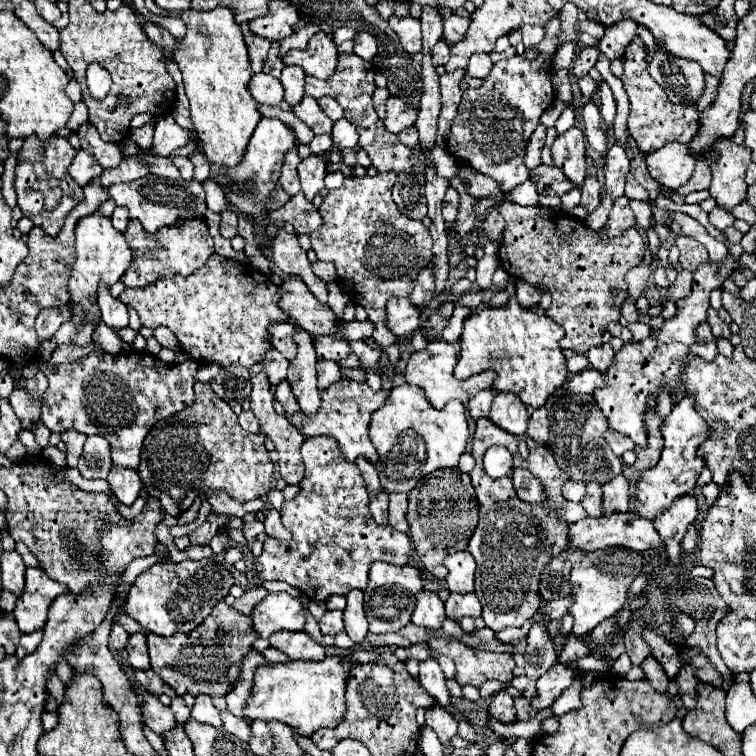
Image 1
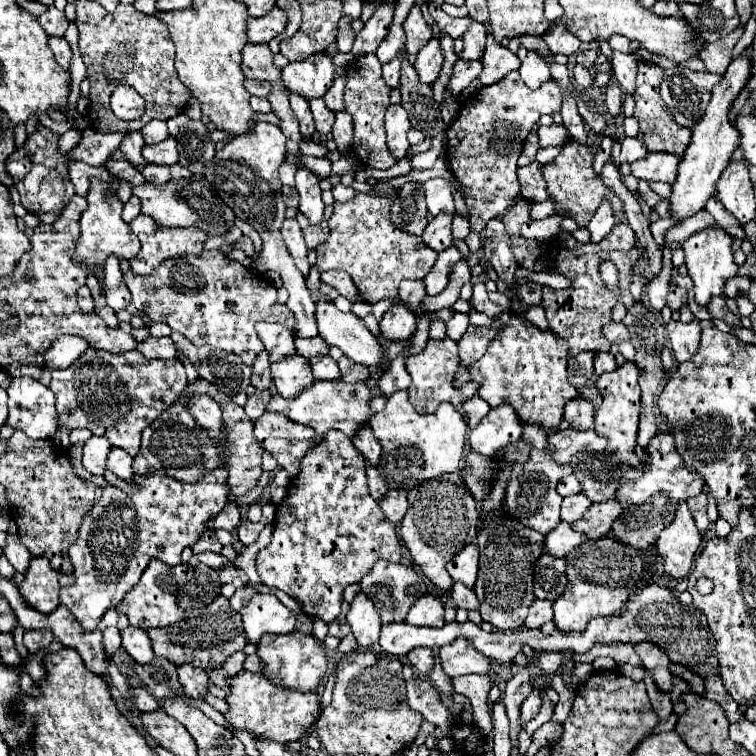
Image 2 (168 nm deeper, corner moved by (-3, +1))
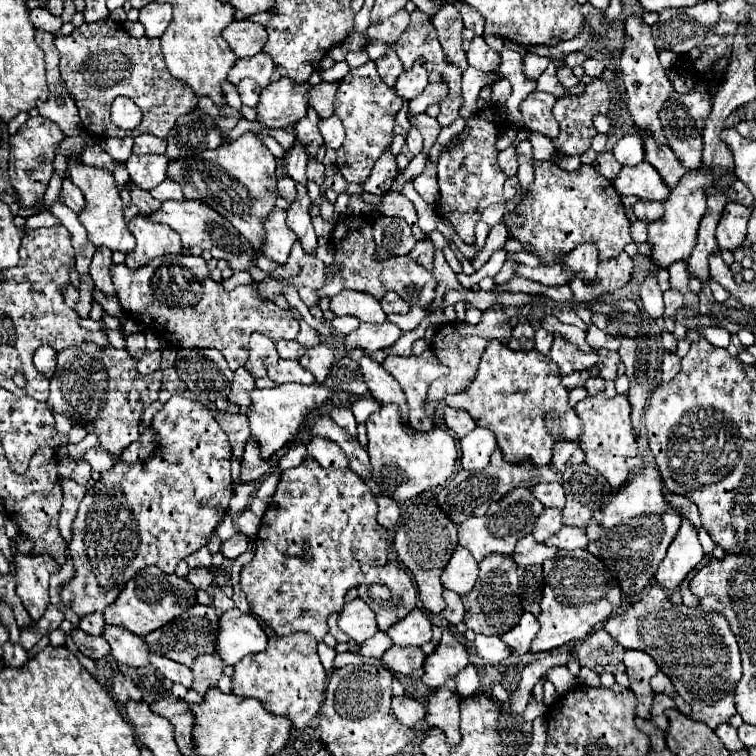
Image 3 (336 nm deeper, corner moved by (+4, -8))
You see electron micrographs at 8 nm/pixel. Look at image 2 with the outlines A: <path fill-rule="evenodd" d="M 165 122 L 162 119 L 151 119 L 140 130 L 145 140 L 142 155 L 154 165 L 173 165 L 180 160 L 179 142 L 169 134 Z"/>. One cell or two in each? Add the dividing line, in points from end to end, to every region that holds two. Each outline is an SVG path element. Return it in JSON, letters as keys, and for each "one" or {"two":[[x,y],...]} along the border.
{"A":{"two":[[169,134],[154,144],[145,144]]}}

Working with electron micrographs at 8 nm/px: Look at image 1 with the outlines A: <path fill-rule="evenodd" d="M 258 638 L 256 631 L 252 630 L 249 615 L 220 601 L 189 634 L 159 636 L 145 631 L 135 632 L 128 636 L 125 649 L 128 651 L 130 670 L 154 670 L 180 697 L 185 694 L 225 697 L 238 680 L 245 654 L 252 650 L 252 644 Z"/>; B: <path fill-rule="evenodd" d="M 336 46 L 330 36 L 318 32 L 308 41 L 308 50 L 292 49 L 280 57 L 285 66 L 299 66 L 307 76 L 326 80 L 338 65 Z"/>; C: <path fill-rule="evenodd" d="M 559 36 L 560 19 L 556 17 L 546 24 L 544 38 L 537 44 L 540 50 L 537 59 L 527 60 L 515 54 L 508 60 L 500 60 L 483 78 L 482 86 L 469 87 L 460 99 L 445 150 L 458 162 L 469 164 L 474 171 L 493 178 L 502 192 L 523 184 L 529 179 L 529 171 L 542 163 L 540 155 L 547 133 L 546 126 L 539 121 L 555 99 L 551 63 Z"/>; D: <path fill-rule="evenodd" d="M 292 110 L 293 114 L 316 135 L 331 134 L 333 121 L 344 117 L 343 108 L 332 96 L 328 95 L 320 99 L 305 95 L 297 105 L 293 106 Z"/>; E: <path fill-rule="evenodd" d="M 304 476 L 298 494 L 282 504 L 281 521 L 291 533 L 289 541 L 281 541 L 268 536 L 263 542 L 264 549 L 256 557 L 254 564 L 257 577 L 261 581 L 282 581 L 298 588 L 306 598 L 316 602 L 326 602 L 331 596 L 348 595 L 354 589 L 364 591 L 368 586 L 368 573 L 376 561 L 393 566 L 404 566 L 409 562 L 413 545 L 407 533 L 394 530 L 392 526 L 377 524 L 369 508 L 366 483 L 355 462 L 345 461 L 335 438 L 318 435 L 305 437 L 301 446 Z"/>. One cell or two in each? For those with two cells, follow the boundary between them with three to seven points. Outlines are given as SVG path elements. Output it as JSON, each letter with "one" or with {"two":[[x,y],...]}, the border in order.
{"A":{"two":[[147,633],[146,645],[151,668]]},"B":"one","C":{"two":[[539,123],[530,134],[524,151],[523,163],[528,171]]},"D":{"two":[[317,99],[319,107],[332,121]]},"E":"one"}

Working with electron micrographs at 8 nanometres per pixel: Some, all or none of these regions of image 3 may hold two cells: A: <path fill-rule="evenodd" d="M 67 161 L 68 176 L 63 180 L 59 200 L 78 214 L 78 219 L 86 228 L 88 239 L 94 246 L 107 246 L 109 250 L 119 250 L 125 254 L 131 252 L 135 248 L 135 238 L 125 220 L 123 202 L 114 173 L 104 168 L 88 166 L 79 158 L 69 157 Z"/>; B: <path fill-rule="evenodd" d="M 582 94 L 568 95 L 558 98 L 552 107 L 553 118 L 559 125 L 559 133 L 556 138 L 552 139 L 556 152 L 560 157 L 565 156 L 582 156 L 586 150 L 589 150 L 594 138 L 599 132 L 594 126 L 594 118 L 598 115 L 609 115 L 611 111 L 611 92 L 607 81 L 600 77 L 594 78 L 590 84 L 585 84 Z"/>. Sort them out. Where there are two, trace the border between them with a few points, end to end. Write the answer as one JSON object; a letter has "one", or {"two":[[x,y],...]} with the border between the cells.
{"A":{"two":[[68,176],[84,198],[84,206],[79,215]]},"B":"one"}

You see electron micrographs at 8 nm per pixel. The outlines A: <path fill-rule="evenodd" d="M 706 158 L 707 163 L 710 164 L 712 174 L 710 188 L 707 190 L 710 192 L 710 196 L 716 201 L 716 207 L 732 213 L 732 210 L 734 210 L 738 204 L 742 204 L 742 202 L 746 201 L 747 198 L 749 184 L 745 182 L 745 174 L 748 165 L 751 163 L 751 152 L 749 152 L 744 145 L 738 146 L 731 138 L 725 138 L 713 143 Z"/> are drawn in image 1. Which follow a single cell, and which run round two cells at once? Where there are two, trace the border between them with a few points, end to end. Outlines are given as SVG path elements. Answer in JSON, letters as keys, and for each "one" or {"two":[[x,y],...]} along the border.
{"A":"one"}

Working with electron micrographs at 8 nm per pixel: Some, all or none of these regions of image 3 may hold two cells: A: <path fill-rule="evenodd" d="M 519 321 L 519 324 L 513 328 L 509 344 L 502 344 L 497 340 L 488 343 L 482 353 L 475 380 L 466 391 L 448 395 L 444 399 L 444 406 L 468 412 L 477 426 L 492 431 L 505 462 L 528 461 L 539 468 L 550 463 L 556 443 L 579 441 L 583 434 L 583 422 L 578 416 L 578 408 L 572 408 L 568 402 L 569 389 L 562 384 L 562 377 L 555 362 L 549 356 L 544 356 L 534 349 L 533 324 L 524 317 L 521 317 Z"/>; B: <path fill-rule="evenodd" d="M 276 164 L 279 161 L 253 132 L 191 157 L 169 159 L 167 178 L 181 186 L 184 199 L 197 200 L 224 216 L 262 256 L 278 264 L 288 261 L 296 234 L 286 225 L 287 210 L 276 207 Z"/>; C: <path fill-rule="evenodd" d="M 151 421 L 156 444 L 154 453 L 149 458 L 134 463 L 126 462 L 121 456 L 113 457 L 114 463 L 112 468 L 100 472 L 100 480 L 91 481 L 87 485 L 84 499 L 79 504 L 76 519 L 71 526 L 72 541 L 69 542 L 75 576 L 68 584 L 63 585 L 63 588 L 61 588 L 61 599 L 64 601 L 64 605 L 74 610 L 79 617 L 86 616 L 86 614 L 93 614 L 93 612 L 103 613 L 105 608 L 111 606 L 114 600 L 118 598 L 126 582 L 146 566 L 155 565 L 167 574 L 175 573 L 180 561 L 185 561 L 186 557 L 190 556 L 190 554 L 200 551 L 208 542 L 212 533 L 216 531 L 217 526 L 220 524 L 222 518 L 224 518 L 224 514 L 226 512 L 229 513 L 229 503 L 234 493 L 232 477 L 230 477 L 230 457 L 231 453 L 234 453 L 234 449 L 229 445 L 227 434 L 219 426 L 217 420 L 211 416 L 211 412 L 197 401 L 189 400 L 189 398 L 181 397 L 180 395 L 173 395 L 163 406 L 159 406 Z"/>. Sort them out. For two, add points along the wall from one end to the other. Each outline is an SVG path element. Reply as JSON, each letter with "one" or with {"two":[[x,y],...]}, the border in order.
{"A":{"two":[[506,345],[517,350],[533,349]]},"B":{"two":[[275,207],[261,223],[263,236],[259,251]]},"C":"one"}

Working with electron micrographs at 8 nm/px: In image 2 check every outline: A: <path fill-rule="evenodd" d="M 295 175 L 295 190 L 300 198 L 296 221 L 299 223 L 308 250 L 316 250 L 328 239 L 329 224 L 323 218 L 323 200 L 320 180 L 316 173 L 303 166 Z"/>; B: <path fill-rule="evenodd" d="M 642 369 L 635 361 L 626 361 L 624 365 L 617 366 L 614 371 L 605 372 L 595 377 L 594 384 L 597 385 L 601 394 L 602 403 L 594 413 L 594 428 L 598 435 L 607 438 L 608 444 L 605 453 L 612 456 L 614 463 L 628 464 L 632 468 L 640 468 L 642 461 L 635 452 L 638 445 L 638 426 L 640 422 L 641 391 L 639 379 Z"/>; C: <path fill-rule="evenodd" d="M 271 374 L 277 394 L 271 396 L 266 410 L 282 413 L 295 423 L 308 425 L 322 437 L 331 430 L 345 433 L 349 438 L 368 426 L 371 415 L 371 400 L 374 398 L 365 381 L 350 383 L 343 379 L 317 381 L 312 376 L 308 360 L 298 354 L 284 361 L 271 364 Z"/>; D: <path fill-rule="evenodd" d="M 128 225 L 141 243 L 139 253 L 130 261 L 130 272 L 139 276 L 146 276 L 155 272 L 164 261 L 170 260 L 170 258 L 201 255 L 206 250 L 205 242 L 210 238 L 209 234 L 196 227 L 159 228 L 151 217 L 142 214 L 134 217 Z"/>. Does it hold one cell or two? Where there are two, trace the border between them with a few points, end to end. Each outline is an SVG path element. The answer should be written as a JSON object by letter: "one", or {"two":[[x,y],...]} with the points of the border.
{"A":{"two":[[298,210],[312,223],[323,219]]},"B":"one","C":{"two":[[315,379],[299,394],[290,399],[277,394]]},"D":"one"}

